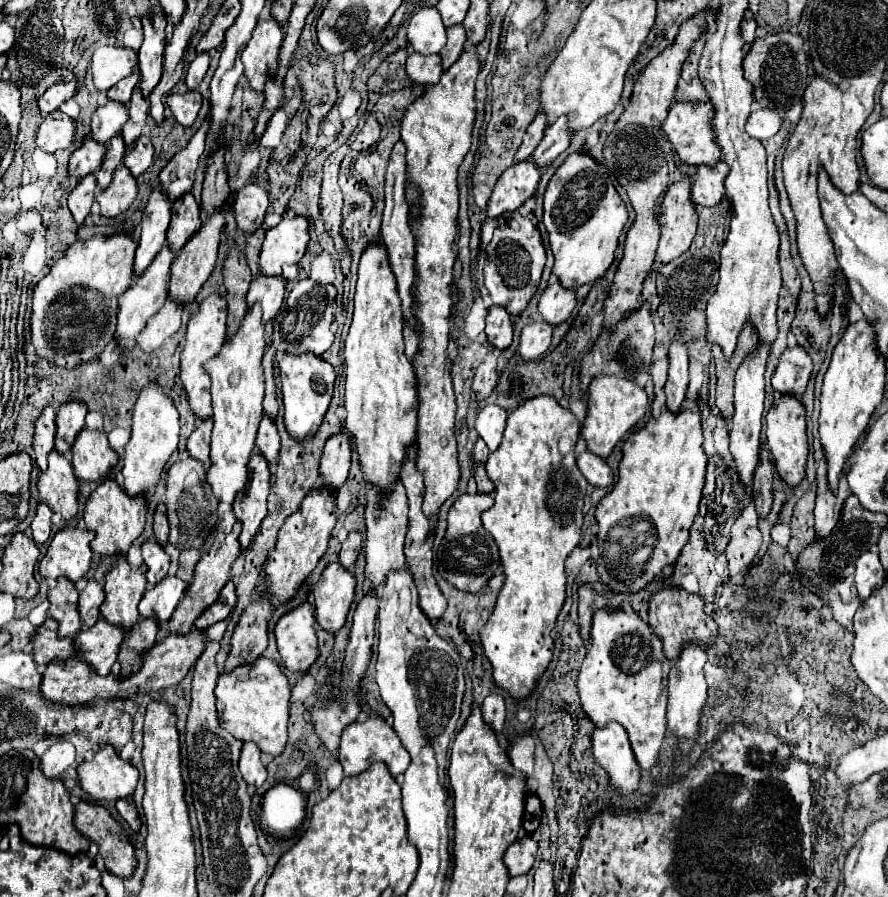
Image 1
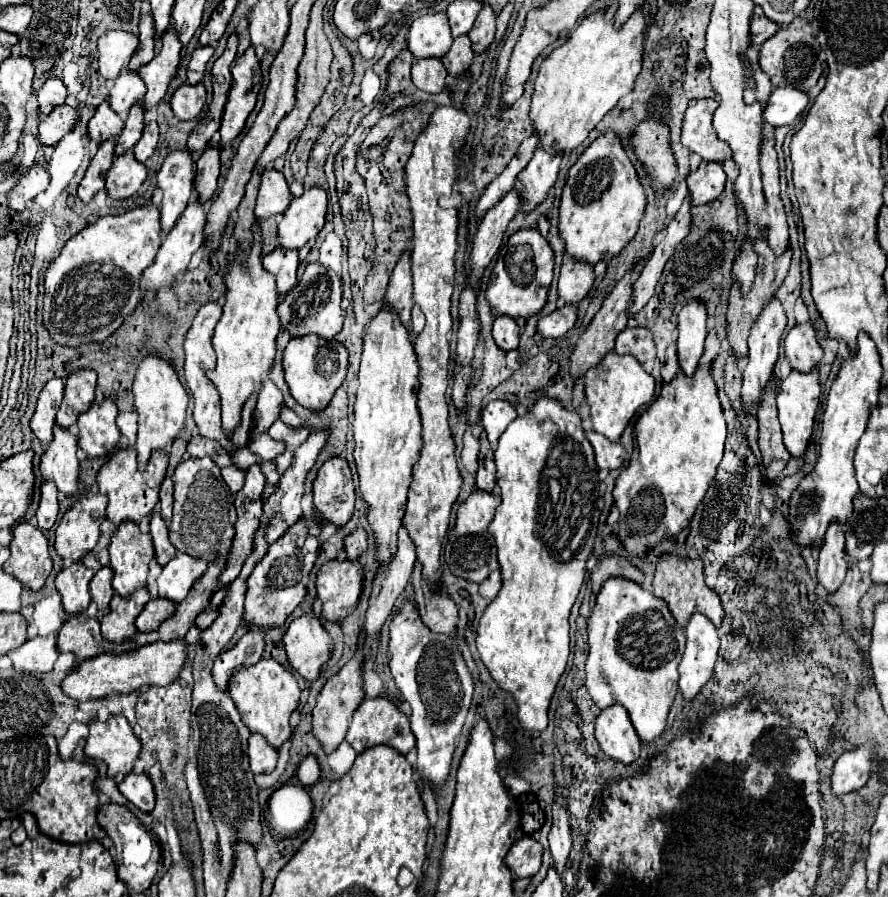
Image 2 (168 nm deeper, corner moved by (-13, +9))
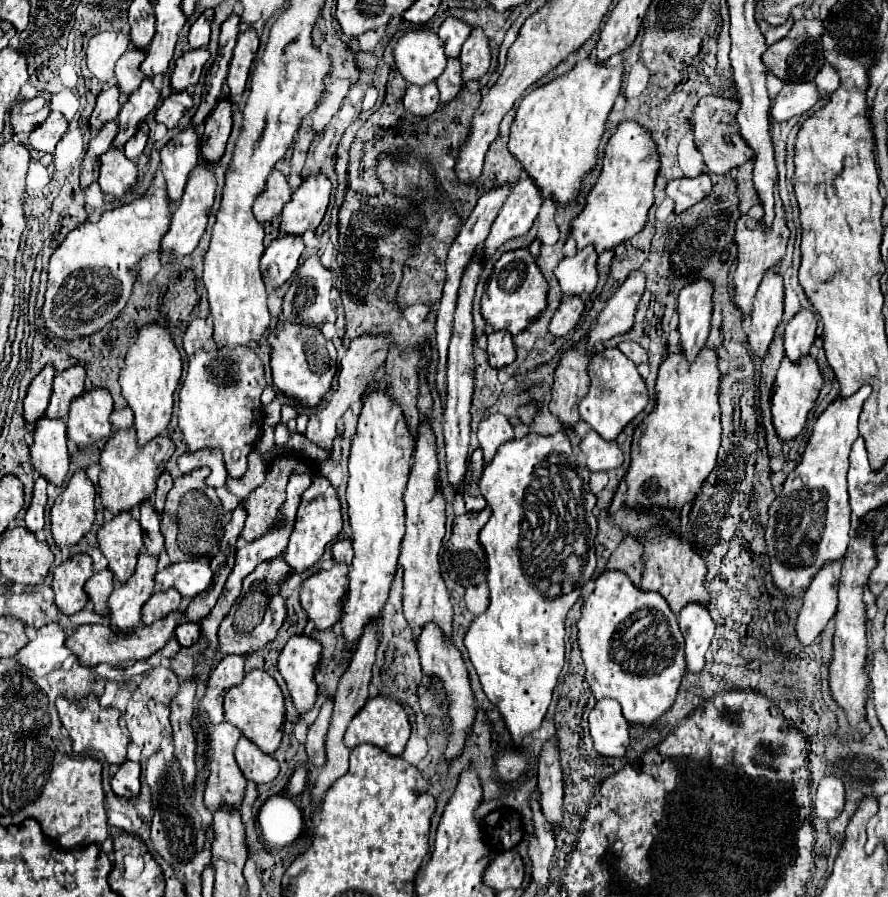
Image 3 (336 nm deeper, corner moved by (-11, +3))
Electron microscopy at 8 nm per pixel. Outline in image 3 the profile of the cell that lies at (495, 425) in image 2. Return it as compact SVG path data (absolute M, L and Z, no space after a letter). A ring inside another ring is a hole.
M504 414L486 416L478 426L478 440L480 440L482 452L484 452L486 464L494 458L498 446L504 444L506 440L512 440L512 438L514 438L512 424L508 422L508 418Z

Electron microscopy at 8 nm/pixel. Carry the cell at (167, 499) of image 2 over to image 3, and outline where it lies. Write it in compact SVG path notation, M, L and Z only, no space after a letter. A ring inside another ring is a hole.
M164 472L160 478L158 478L158 488L156 488L156 496L154 496L154 508L158 514L162 514L164 510L164 502L166 502L166 494L170 492L172 488L172 476L168 472Z

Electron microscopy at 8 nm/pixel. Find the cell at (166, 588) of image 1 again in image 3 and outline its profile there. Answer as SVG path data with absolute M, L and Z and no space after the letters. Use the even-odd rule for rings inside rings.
M176 562L156 574L156 590L176 588L182 596L196 596L210 586L212 570L206 562Z

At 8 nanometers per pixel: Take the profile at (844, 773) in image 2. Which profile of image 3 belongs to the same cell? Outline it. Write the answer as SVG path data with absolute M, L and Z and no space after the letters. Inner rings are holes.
M838 776L822 778L818 784L816 800L814 800L814 810L818 818L824 818L824 820L838 818L840 812L844 810L844 802L846 802L844 782L838 780Z

